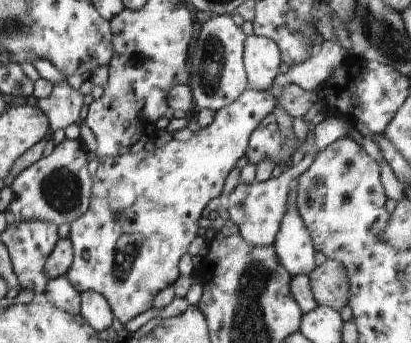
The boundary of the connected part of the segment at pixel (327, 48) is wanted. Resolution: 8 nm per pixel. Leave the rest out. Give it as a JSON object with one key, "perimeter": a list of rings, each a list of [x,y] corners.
{"perimeter":[[[323,41],[320,52],[311,57],[310,60],[304,61],[301,64],[291,66],[287,73],[277,74],[277,77],[274,79],[273,85],[266,90],[254,90],[253,88],[247,88],[233,103],[226,105],[224,108],[221,108],[219,111],[215,112],[213,122],[207,127],[200,128],[196,131],[187,141],[179,141],[173,138],[169,141],[165,147],[154,148],[151,151],[143,149],[136,149],[134,153],[127,153],[120,156],[107,158],[105,161],[99,162],[97,167],[97,172],[94,175],[94,180],[92,188],[94,189],[93,199],[91,200],[91,207],[89,211],[86,212],[85,216],[79,217],[78,220],[70,223],[70,233],[69,241],[73,242],[74,246],[74,263],[70,265],[70,268],[66,271],[66,275],[70,282],[74,285],[74,288],[79,292],[86,292],[91,290],[97,293],[100,293],[103,297],[106,297],[106,300],[110,302],[112,308],[112,314],[115,316],[115,319],[124,325],[124,327],[134,318],[146,312],[149,307],[151,307],[151,301],[153,297],[173,285],[175,280],[181,275],[180,271],[177,271],[177,263],[182,259],[183,255],[188,253],[189,244],[197,237],[197,221],[201,217],[201,211],[207,207],[207,203],[213,199],[213,197],[218,197],[223,189],[223,183],[226,183],[227,175],[230,175],[231,170],[236,167],[237,161],[246,155],[248,149],[248,141],[250,135],[254,132],[254,129],[257,125],[260,124],[260,121],[269,113],[272,113],[273,108],[278,105],[278,97],[282,94],[282,91],[291,84],[297,84],[299,87],[302,87],[308,92],[315,92],[319,86],[324,83],[328,77],[339,67],[344,61],[350,56],[348,47],[344,47],[338,42],[333,41]]]}

